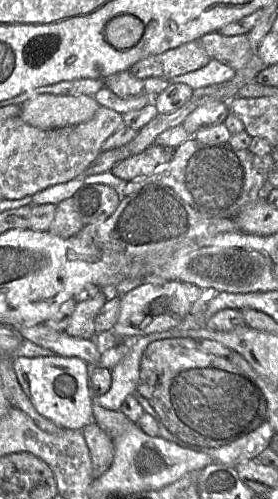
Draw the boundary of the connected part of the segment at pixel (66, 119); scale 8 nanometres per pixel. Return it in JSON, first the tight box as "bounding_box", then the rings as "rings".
{"bounding_box":[20,94,98,130],"rings":[[[44,94],[21,104],[20,118],[30,126],[52,130],[87,122],[98,108],[93,96]]]}

